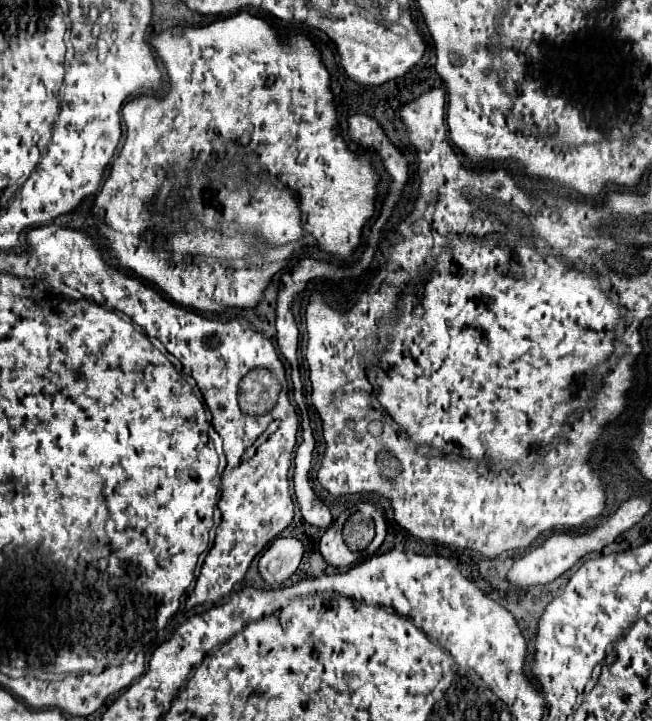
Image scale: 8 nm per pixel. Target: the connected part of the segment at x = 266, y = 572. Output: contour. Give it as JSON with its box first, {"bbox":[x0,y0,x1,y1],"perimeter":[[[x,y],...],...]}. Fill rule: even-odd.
{"bbox":[260,537,304,587],"perimeter":[[[278,537],[266,553],[260,557],[260,575],[270,587],[280,587],[300,565],[304,557],[304,545],[296,537]],[[278,559],[278,569],[270,569],[272,561]]]}

